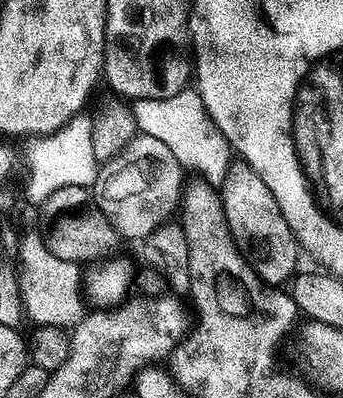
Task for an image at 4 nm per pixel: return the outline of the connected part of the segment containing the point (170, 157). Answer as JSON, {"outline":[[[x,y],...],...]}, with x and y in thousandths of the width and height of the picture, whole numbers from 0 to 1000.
{"outline":[[[405,337],[347,392],[294,415],[280,455],[280,500],[286,515],[297,520],[297,535],[321,550],[347,595],[367,601],[370,593],[379,603],[411,608],[484,563],[504,545],[496,540],[507,530],[507,540],[522,530],[536,485],[531,440],[536,440],[531,412],[513,407],[513,387],[501,387],[501,377],[490,377],[490,367],[466,357],[466,347]]]}

